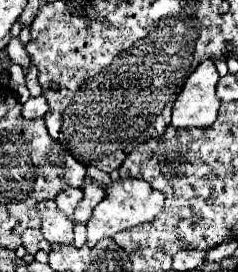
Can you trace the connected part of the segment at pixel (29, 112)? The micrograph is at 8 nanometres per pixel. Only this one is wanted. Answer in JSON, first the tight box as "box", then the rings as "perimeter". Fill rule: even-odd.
{"box":[22,97,48,119],"perimeter":[[[34,97],[34,99],[28,99],[24,103],[24,109],[22,109],[22,117],[24,119],[38,119],[38,117],[44,117],[48,111],[48,103],[44,97]]]}

